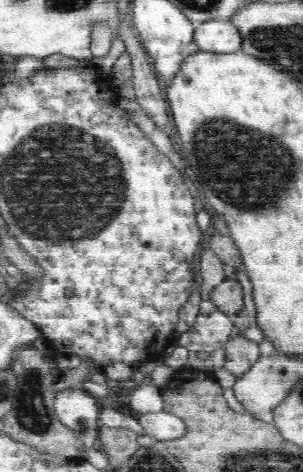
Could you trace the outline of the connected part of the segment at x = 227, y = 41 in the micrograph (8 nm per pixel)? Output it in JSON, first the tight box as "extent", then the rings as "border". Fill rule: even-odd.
{"extent":[194,19,244,54],"border":[[[214,19],[202,23],[194,33],[199,50],[219,54],[239,52],[244,40],[237,26],[225,19]]]}

